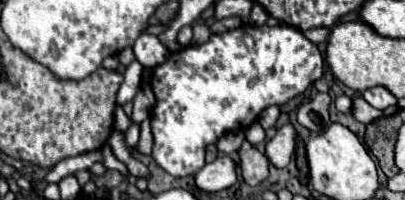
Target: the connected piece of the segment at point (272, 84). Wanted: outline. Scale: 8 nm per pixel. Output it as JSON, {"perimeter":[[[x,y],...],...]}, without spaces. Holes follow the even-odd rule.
{"perimeter":[[[243,24],[235,30],[227,30],[221,34],[213,34],[205,44],[187,46],[181,52],[173,52],[167,56],[163,64],[153,70],[151,88],[155,92],[155,108],[151,114],[151,128],[153,128],[153,158],[155,162],[169,172],[171,176],[193,176],[201,166],[205,166],[203,146],[213,144],[225,132],[247,130],[251,122],[267,106],[281,106],[293,96],[303,94],[315,80],[323,74],[323,56],[319,48],[309,42],[301,30],[293,26],[255,26]],[[317,52],[319,62],[311,62],[311,58],[303,58],[305,54],[311,56]]]}

